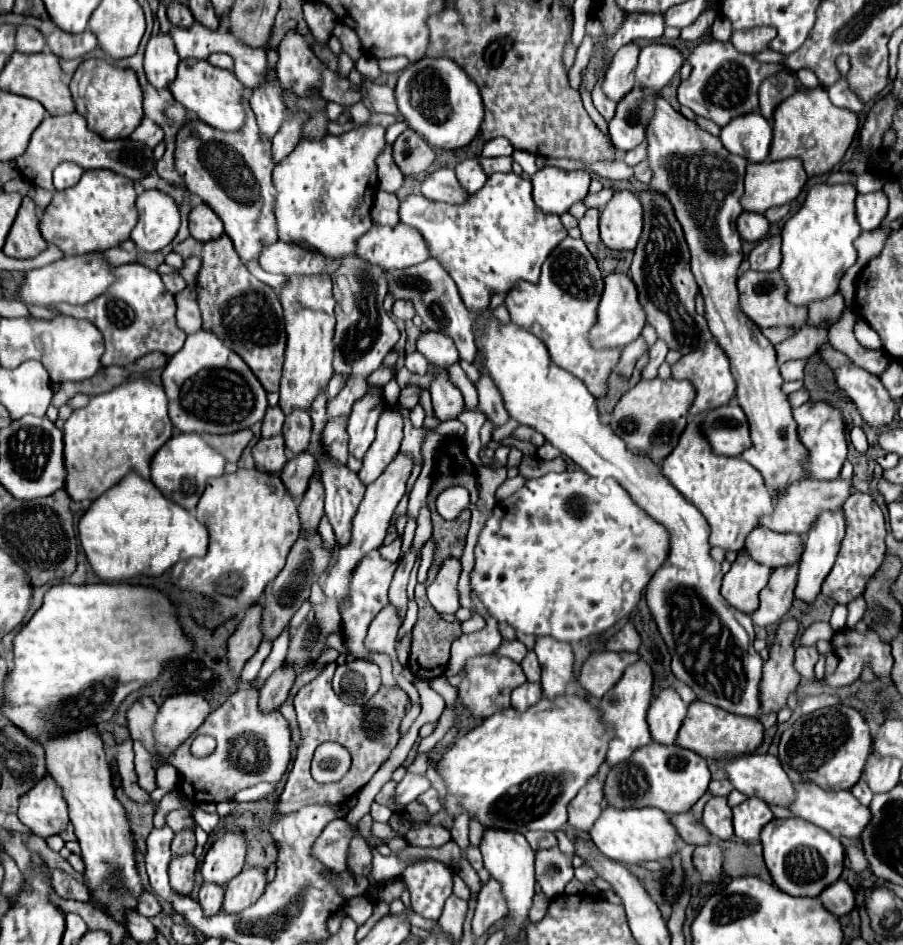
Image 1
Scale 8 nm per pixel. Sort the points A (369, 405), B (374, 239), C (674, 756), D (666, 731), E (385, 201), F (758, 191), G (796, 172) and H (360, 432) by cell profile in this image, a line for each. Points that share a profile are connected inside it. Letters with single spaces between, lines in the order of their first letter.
A H
B
C
D
E
F G

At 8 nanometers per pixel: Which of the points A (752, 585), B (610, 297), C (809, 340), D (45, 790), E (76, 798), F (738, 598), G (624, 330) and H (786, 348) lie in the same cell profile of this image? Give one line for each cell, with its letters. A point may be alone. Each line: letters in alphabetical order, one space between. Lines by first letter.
A F
B G
C H
D
E

